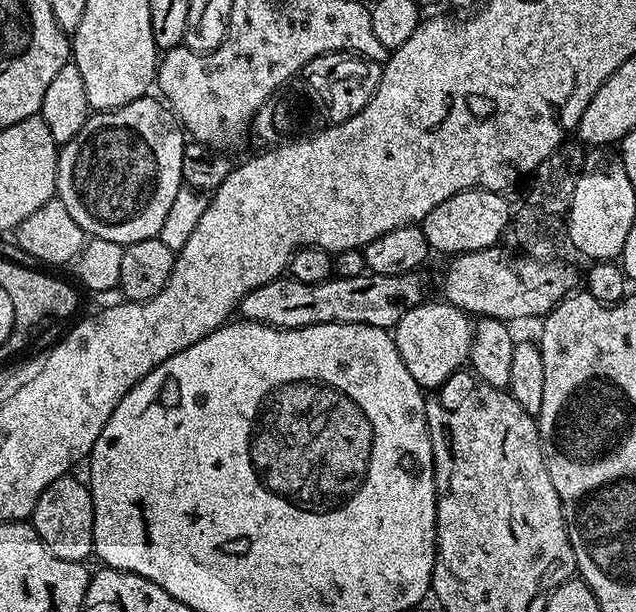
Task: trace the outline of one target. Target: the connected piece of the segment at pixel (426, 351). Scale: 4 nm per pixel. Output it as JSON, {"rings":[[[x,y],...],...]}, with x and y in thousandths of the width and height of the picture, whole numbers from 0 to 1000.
{"rings":[[[667,492],[629,518],[629,525],[616,536],[616,546],[635,596],[642,596],[642,609],[648,609],[659,632],[681,636],[693,632],[695,624],[715,606],[728,605],[739,585],[745,528],[741,516],[708,495]]]}

